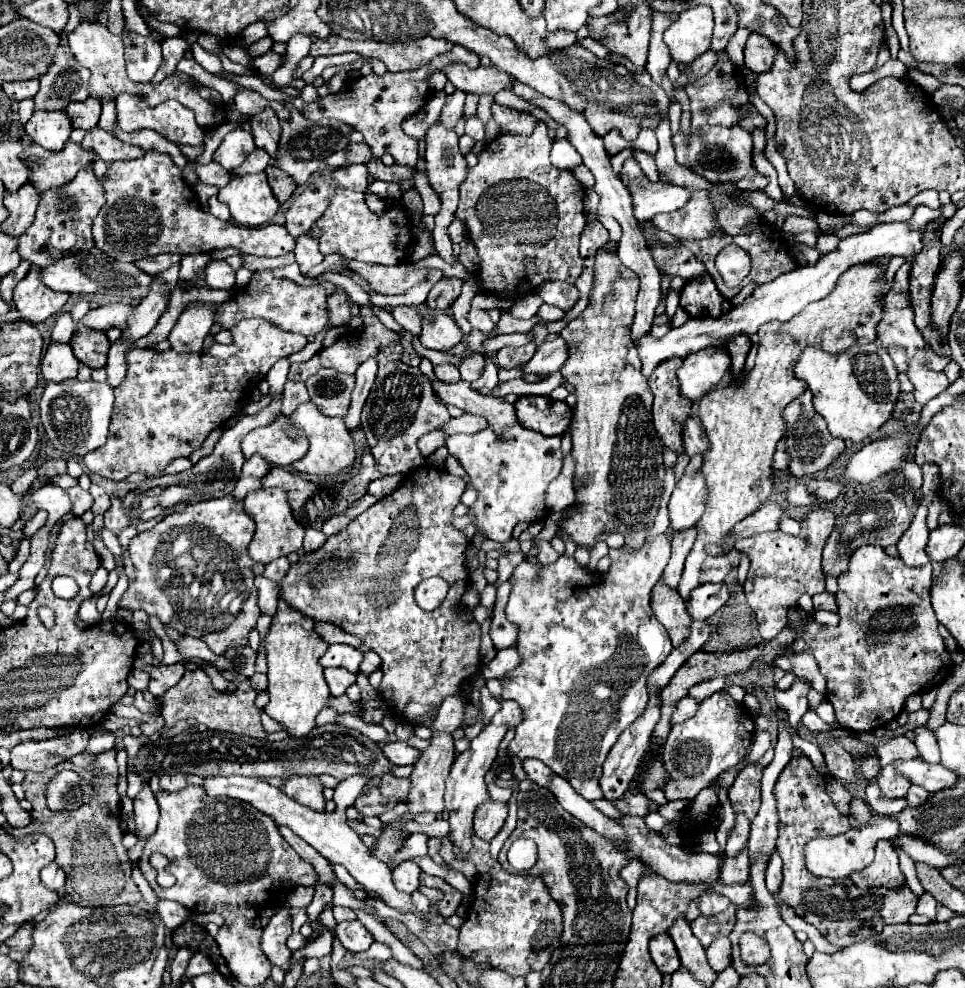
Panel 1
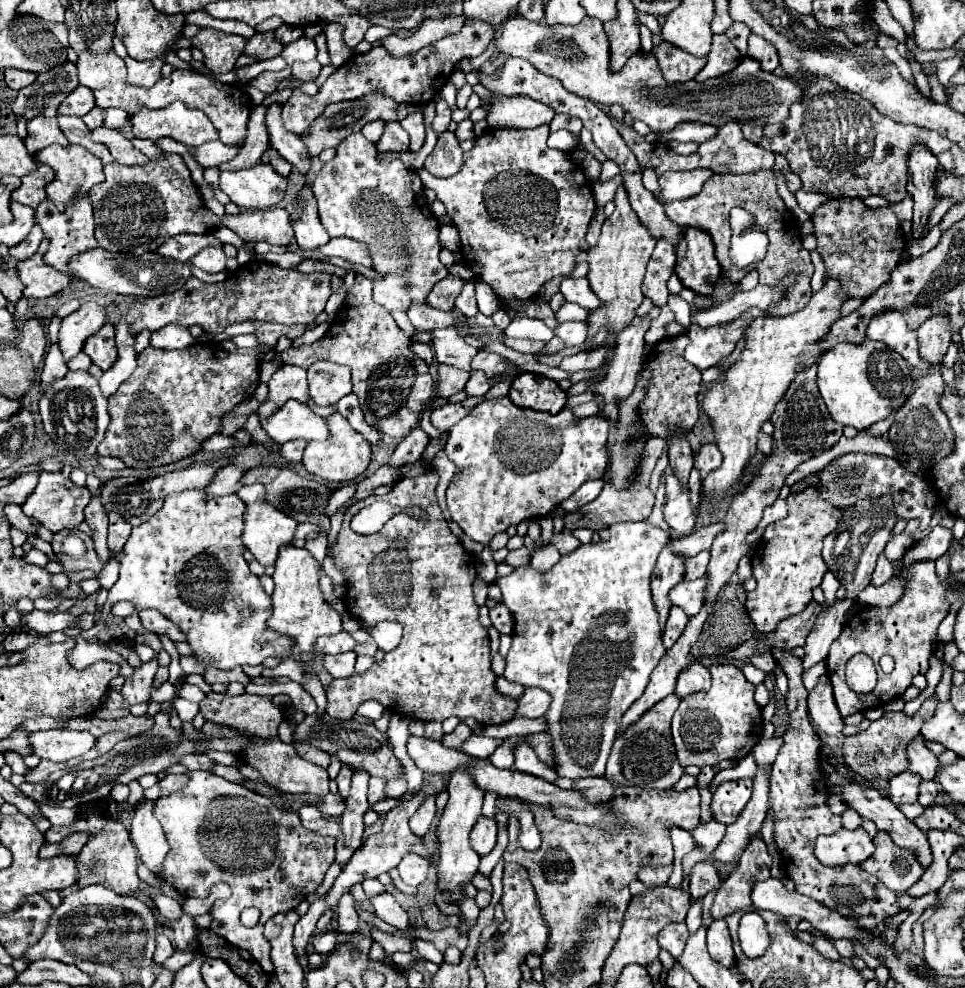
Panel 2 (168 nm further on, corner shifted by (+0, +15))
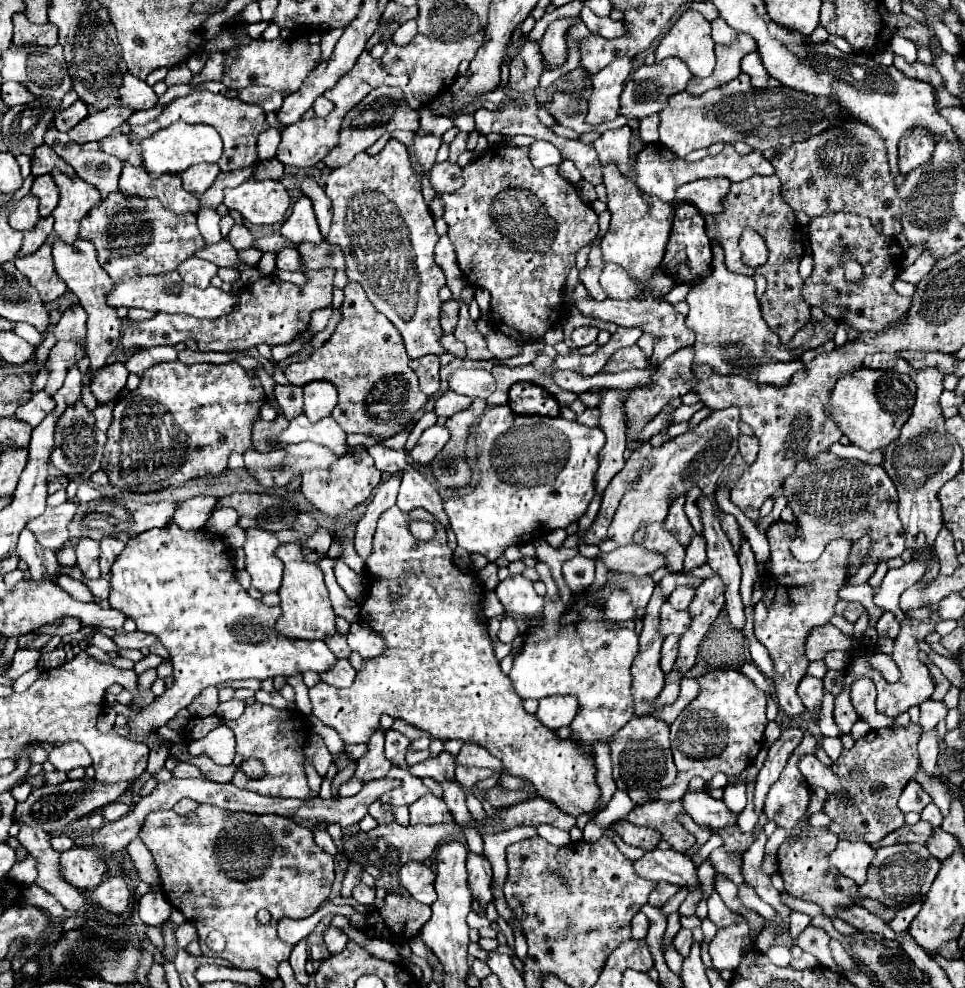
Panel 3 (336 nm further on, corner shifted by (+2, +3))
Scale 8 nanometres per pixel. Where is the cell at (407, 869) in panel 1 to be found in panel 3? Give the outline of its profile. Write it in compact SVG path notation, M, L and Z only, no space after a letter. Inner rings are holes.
M408 861L406 865L402 865L400 883L416 901L424 905L432 905L436 901L434 871L424 863Z

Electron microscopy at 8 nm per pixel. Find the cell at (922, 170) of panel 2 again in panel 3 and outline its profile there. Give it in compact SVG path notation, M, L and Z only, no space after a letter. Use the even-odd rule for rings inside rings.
M906 133L902 137L902 145L898 145L898 169L900 175L906 177L908 171L926 163L934 153L936 141L930 133Z

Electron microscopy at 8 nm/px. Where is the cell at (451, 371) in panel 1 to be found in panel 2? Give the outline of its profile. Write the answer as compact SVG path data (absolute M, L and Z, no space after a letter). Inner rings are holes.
M438 365L438 383L436 383L438 395L442 395L444 399L448 399L450 395L462 391L464 385L466 385L466 381L468 381L468 377L470 377L468 371L452 369L448 365Z

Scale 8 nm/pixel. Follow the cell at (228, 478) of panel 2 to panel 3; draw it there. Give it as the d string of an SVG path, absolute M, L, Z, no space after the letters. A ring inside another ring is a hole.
M192 497L178 505L172 523L180 525L180 529L202 529L206 525L206 519L214 511L218 503L218 497Z

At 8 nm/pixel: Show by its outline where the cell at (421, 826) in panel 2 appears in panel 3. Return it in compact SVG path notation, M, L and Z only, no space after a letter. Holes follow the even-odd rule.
M432 793L422 795L418 801L410 805L410 825L440 825L452 823L452 815L446 803Z

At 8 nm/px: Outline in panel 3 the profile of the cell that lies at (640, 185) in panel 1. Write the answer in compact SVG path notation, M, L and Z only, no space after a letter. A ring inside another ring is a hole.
M726 177L698 179L692 183L680 185L674 201L676 203L690 203L700 213L720 213L722 211L720 201L728 191L730 191L730 181L726 181Z

